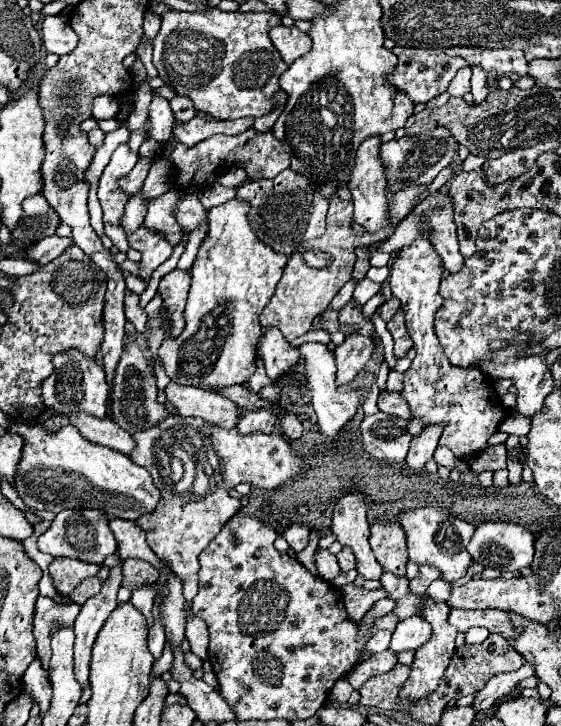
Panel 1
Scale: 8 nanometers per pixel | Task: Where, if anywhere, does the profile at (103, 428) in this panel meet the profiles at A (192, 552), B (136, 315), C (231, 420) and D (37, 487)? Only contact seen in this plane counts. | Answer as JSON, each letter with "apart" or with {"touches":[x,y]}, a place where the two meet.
{"A":{"touches":[135,443]},"B":"apart","C":"apart","D":{"touches":[95,442]}}

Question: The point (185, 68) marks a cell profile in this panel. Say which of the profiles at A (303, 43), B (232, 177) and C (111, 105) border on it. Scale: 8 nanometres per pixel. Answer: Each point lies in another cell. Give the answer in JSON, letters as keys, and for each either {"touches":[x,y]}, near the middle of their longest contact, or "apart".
{"A":{"touches":[275,46]},"B":"apart","C":"apart"}

